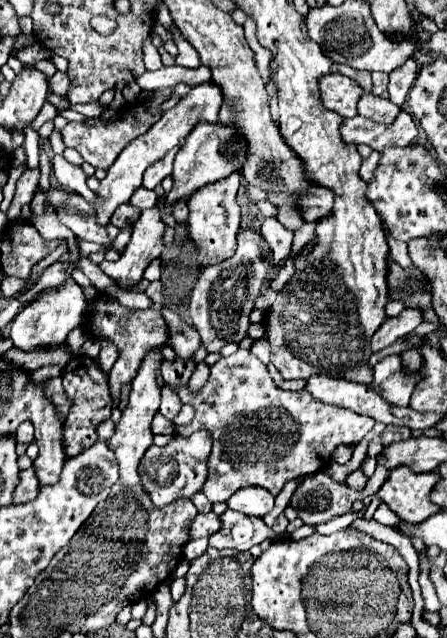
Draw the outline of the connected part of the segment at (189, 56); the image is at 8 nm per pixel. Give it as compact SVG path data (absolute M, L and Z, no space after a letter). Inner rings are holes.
M175 26L171 28L171 34L173 34L175 46L177 46L179 52L181 52L181 66L185 66L185 68L197 68L201 62L199 62L197 52L193 50L193 46L179 34L179 30L177 30Z

